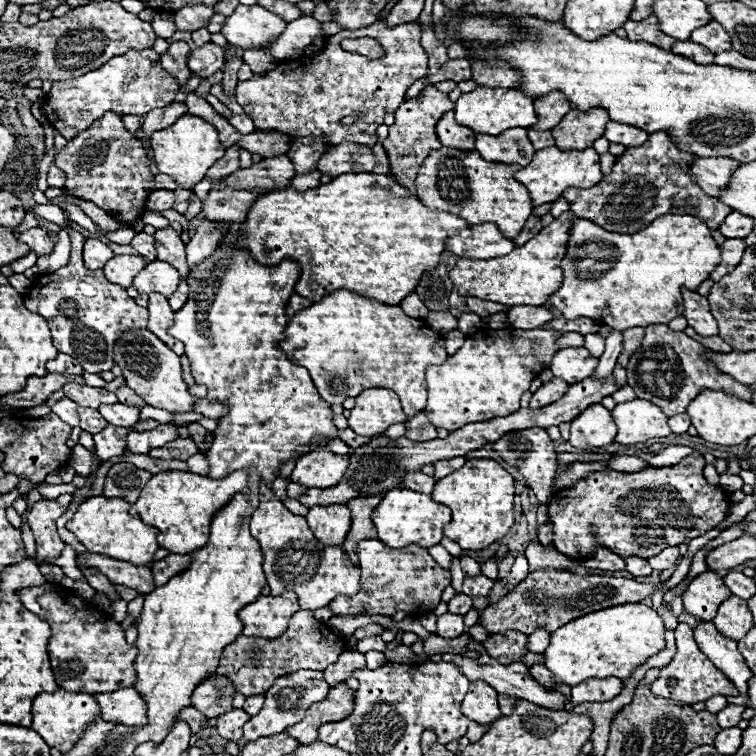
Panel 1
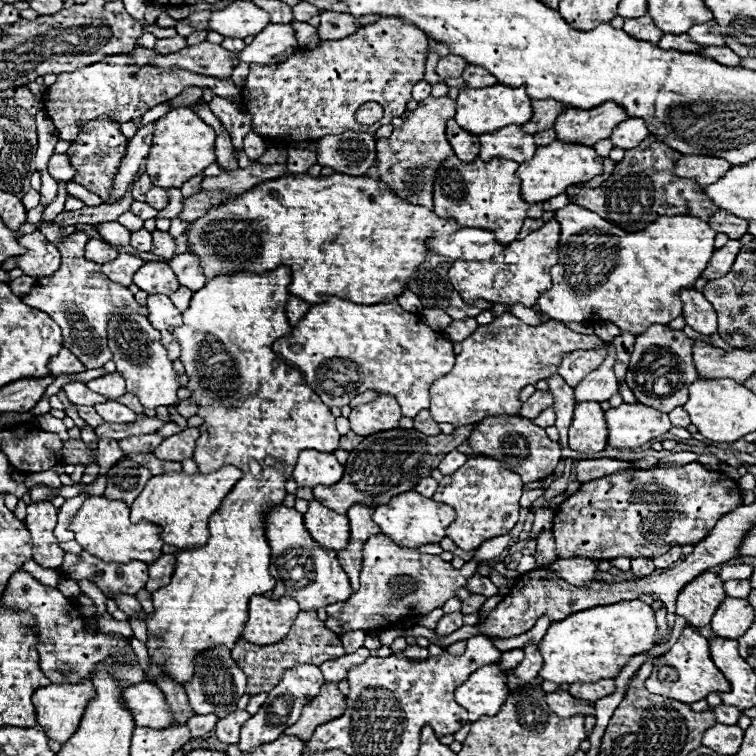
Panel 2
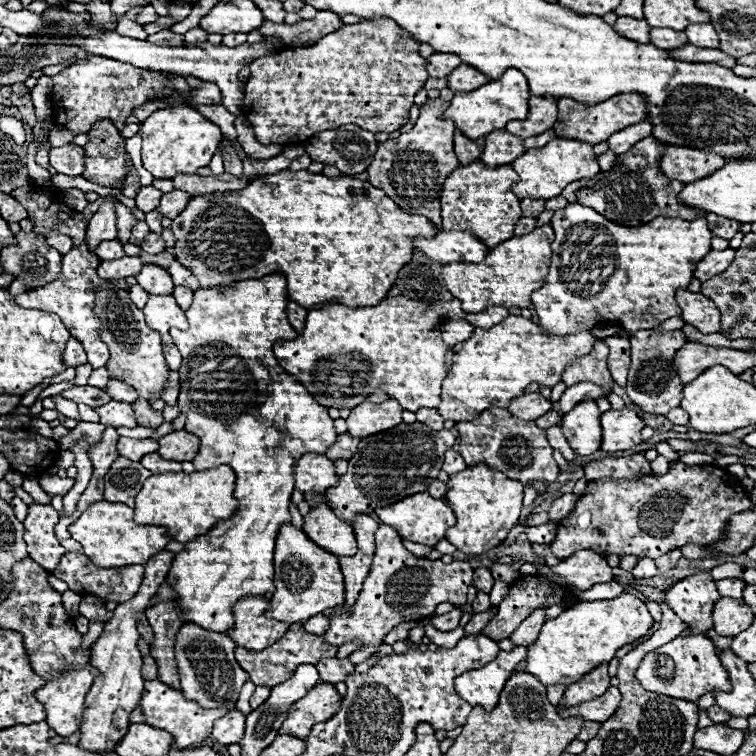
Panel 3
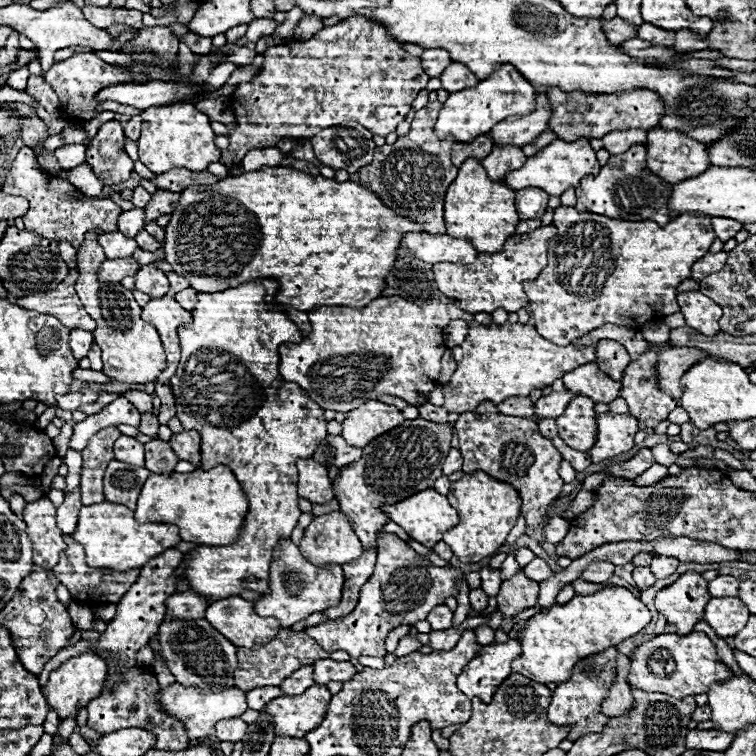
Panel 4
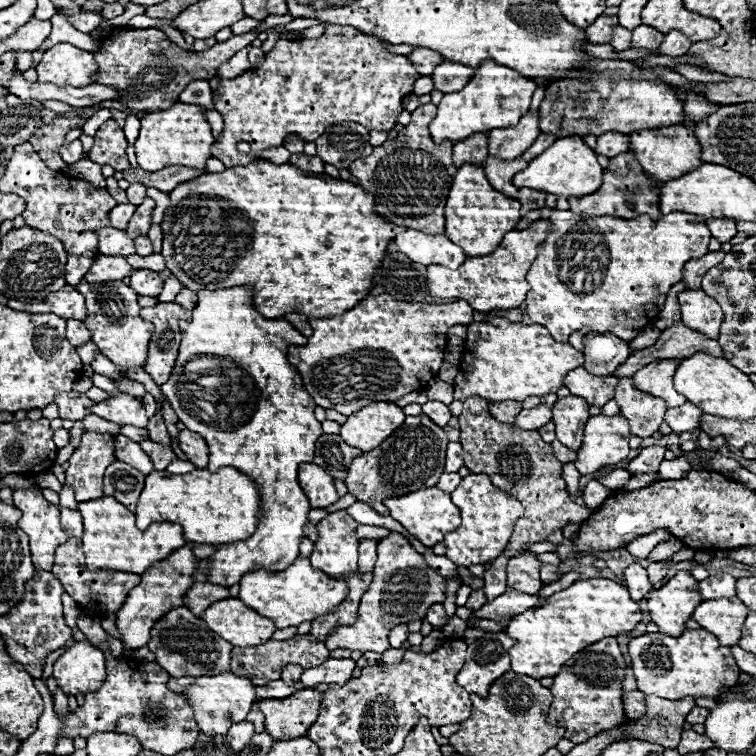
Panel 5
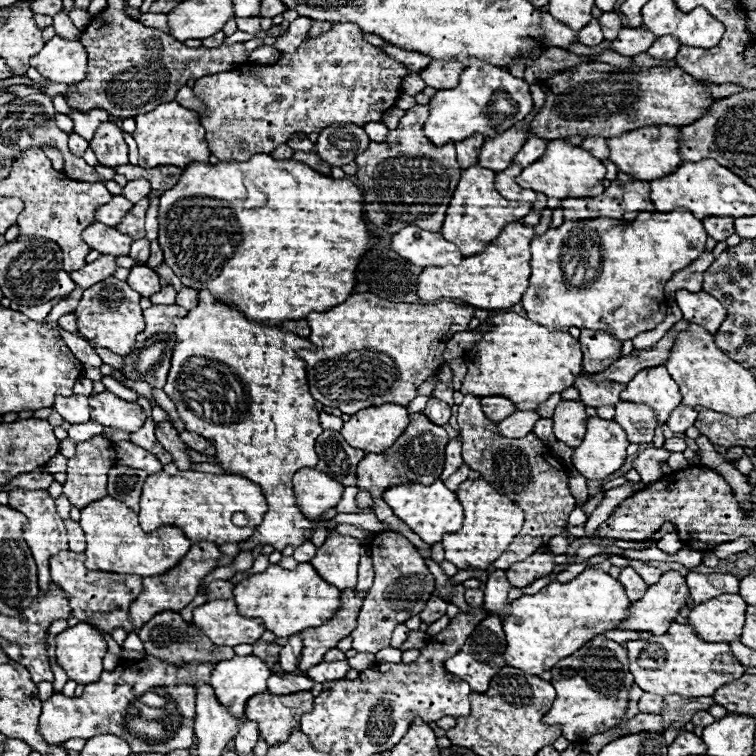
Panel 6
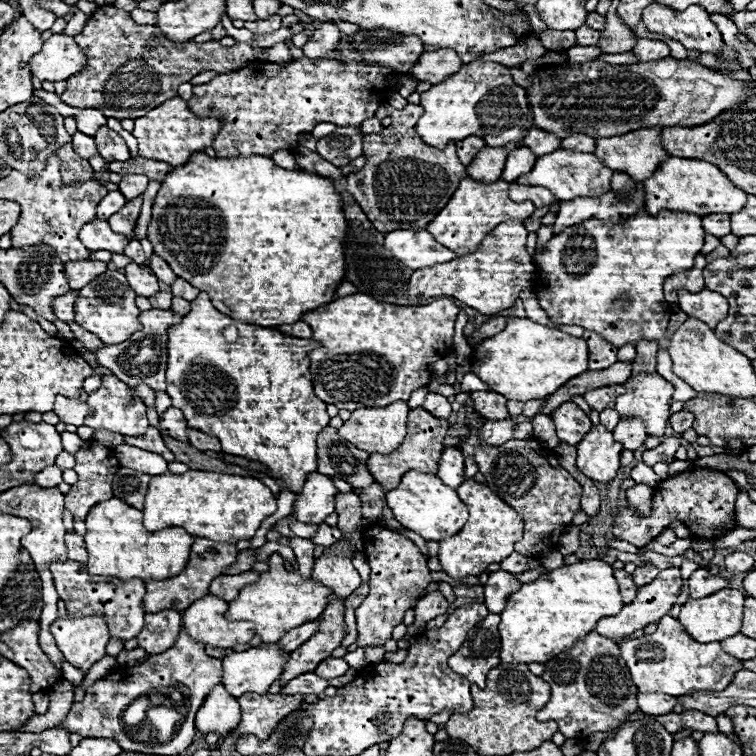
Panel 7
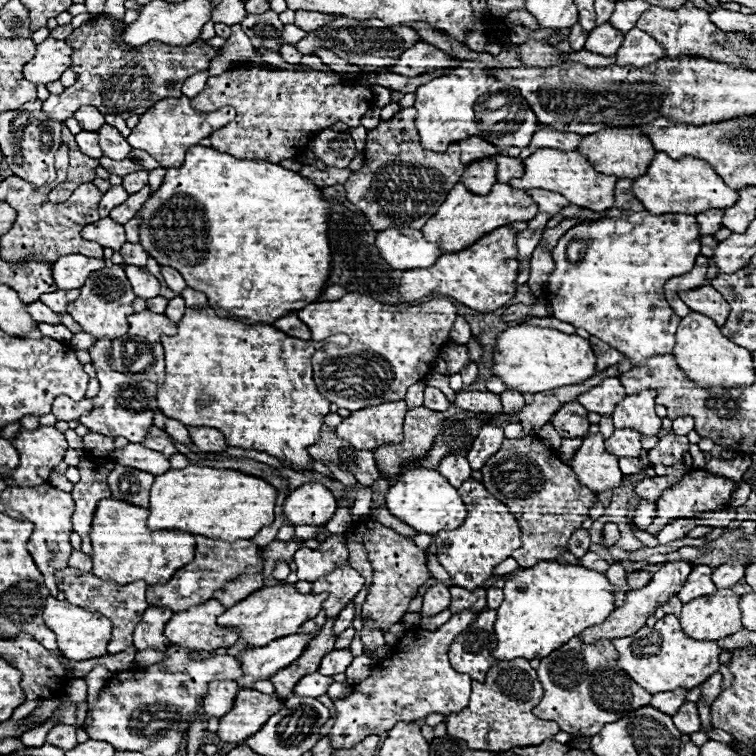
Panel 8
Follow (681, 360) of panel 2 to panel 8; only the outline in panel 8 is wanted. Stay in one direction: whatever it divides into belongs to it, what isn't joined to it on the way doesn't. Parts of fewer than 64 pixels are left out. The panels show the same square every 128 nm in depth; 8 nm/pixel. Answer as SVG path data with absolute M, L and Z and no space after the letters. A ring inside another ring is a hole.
M616 430L606 442L606 450L618 458L638 458L640 456L640 434L636 430Z

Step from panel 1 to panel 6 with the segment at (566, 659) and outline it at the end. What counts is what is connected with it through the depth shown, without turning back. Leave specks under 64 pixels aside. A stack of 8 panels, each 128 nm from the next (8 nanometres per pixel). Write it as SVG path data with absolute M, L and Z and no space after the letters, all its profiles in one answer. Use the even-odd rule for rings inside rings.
M594 566L566 584L552 582L540 592L524 594L510 604L510 614L502 622L506 634L504 660L528 674L550 670L562 656L570 656L596 634L614 630L620 620L628 618L628 608L630 600L624 586Z

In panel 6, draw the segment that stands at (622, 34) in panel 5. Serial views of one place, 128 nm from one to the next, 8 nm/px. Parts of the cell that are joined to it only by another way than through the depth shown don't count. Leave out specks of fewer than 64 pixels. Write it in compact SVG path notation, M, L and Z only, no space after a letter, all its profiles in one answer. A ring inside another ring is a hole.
M604 12L598 20L600 20L600 26L602 26L602 32L604 32L606 40L612 40L622 28L622 22L620 22L616 12Z

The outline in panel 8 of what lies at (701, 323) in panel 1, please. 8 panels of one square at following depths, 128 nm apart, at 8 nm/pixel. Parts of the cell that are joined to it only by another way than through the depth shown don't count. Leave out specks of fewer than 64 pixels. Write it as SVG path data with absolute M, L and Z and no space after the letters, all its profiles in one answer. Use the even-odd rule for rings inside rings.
M712 286L684 290L684 292L678 292L678 296L690 310L696 310L696 312L712 318L718 326L724 326L728 312L730 312L730 304Z

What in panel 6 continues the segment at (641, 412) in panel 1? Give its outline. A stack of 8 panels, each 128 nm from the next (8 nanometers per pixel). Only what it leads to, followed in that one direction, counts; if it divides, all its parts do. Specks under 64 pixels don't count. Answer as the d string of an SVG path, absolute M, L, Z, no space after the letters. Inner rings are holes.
M594 416L594 418L588 418L588 430L586 430L582 444L578 448L574 448L572 464L584 478L604 480L622 466L622 462L626 458L626 446L628 446L626 434L614 420L602 420L598 416Z

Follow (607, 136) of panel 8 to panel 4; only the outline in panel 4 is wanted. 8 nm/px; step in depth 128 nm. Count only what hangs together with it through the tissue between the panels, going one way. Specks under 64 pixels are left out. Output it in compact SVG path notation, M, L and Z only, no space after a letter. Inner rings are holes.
M654 128L646 136L646 148L648 168L672 184L698 176L710 166L706 146L684 136L684 132Z

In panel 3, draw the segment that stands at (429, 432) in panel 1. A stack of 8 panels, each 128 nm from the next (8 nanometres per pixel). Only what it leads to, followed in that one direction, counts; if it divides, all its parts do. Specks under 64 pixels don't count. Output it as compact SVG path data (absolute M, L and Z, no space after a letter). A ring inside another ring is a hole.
M420 408L416 416L418 416L418 422L428 424L430 428L444 428L444 418L438 414L436 408Z

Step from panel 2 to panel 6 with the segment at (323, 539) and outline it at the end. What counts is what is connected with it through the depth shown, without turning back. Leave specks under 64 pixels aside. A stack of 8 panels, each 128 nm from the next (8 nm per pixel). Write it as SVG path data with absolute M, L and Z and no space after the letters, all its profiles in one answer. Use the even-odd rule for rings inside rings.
M328 536L310 564L332 586L348 590L356 586L362 542L352 536Z

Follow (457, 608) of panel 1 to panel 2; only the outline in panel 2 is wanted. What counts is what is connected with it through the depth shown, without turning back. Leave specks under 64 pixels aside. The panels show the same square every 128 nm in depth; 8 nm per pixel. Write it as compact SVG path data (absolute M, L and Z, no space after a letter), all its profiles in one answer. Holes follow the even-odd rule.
M470 596L470 598L466 598L464 604L462 604L462 614L476 614L486 600L488 598L484 598L484 596Z

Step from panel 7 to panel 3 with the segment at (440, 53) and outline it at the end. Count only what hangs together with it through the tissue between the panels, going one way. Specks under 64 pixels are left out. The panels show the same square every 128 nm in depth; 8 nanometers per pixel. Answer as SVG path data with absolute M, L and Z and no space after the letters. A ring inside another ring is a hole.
M460 64L448 76L448 88L454 90L454 92L460 90L460 88L480 88L480 84L488 84L488 78L468 64Z

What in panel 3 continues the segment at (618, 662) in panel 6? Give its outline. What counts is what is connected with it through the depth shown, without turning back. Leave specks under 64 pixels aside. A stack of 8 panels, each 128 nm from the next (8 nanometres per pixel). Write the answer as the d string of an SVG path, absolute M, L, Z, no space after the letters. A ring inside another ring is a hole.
M604 662L586 676L582 676L578 682L568 684L562 702L566 708L570 708L588 700L596 700L608 690L608 686L610 686L610 676L608 676L608 664ZM584 721L580 734L578 734L576 738L578 738L578 740L584 740L584 742L588 742L588 740L592 740L592 738L596 737L600 727L601 723Z

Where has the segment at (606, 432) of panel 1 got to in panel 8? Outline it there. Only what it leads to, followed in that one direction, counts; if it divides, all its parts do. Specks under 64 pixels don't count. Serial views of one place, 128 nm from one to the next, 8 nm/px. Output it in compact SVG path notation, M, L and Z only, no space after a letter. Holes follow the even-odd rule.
M564 404L554 416L552 416L552 426L562 438L584 438L588 434L588 410L582 404Z

